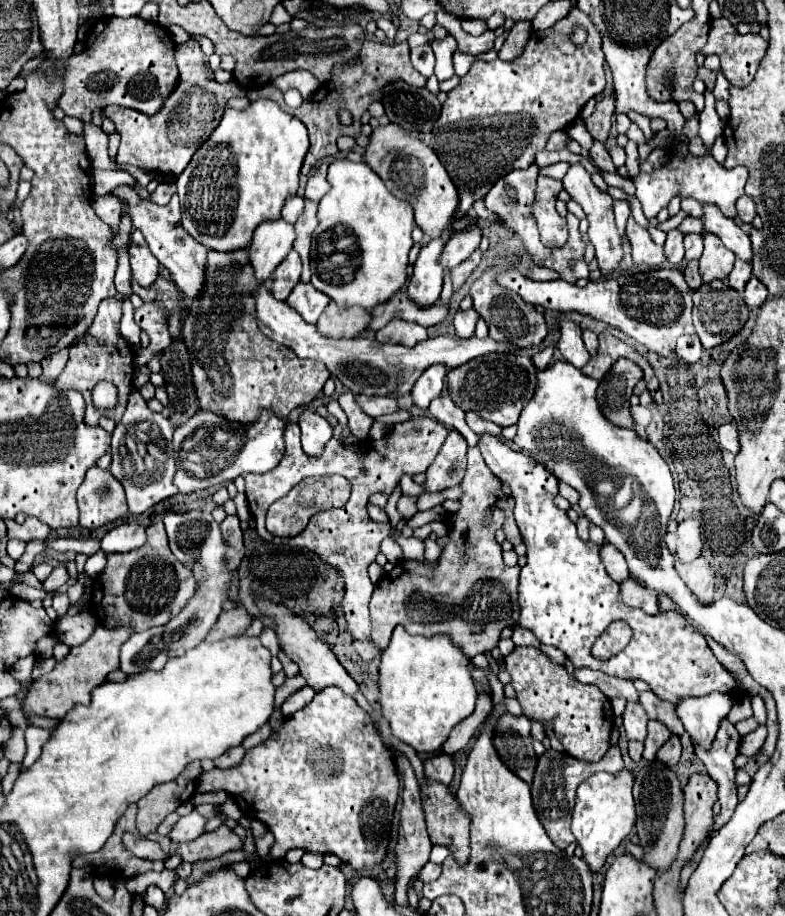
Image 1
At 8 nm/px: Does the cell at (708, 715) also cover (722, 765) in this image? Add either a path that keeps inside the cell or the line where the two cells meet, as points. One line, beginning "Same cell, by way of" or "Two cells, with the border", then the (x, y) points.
Two cells, with the border (693, 741), (696, 741), (703, 748), (710, 748), (717, 735), (719, 724), (723, 721), (723, 718), (727, 717)

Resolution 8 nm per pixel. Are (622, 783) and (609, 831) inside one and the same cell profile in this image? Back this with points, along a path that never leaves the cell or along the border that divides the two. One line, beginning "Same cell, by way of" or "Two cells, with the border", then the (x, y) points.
Same cell, by way of (620, 808)

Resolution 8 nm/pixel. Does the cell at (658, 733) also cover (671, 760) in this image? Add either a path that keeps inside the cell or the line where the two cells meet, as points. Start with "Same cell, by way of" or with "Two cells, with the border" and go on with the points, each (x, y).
Two cells, with the border (656, 759), (657, 752), (661, 749), (661, 746), (665, 745), (665, 742), (669, 741), (669, 738), (672, 738), (672, 734)

